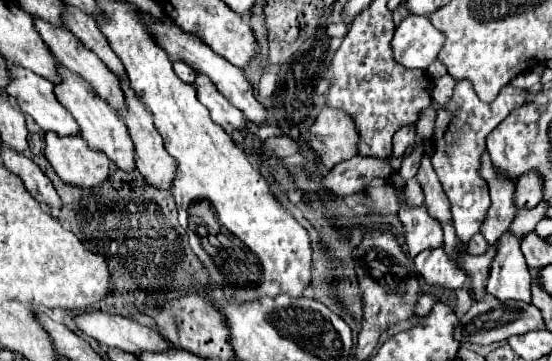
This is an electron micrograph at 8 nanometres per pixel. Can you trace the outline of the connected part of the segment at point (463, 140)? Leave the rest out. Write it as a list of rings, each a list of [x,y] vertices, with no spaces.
[[[459,81],[455,85],[455,95],[449,107],[437,109],[437,123],[435,123],[435,133],[433,133],[435,153],[431,161],[443,185],[443,191],[451,201],[451,213],[453,213],[457,237],[465,241],[465,245],[475,233],[479,233],[479,225],[483,223],[489,203],[491,203],[489,187],[485,179],[481,179],[479,175],[479,157],[485,151],[485,139],[513,109],[521,107],[523,103],[525,103],[525,91],[519,91],[511,85],[505,85],[501,89],[501,95],[495,101],[483,103],[475,95],[469,81],[467,83]]]

